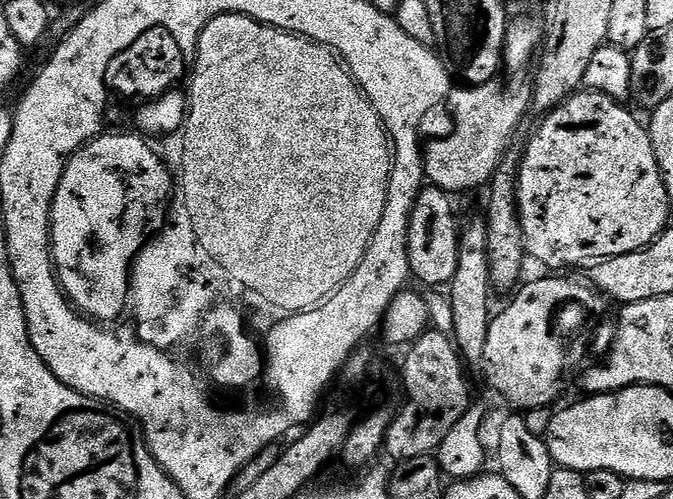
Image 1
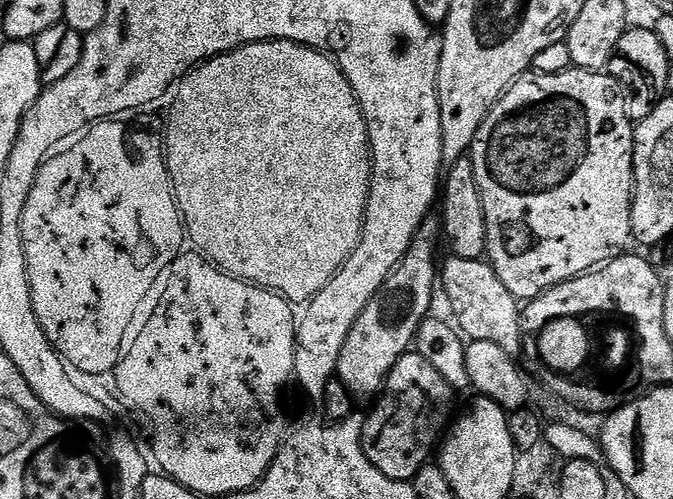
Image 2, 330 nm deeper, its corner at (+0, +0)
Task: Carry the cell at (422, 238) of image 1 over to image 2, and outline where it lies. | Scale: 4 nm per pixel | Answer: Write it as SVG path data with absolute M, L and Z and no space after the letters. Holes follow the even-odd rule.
M449 255L447 259L439 269L438 284L442 289L442 296L448 299L448 304L452 307L451 319L458 325L459 331L469 341L494 342L494 346L502 346L506 354L513 358L519 357L524 347L524 335L520 325L521 301L514 294L510 294L510 290L506 290L502 278L498 278L487 259L475 260L453 255Z

